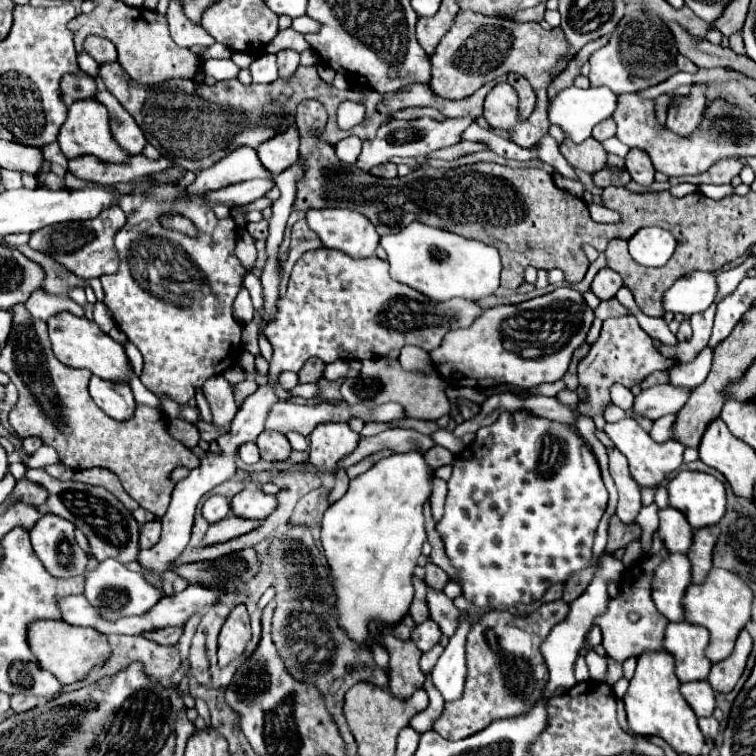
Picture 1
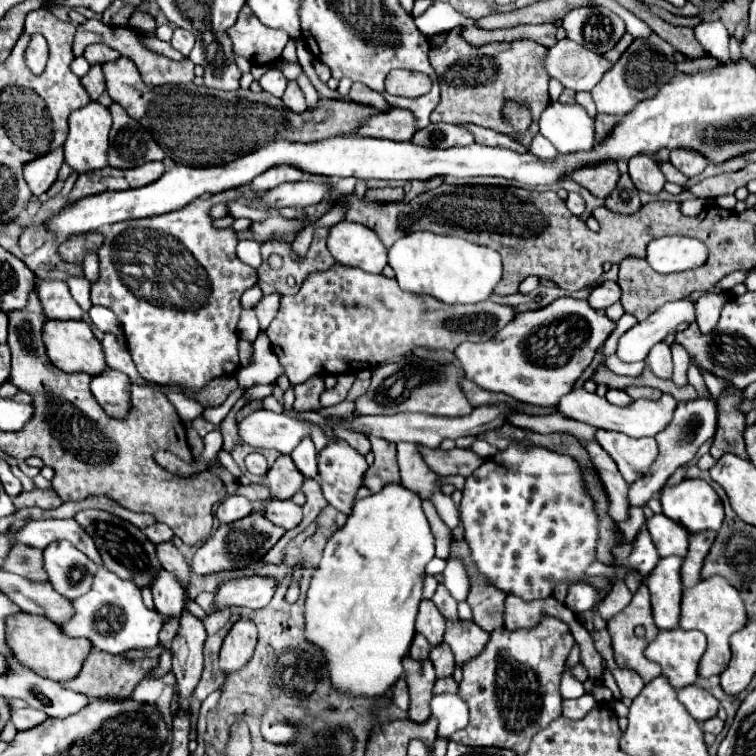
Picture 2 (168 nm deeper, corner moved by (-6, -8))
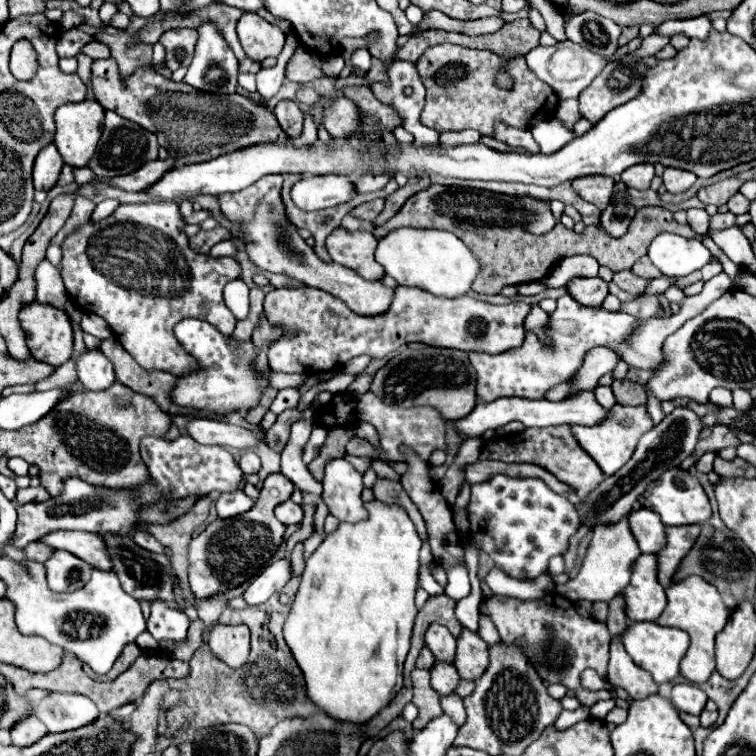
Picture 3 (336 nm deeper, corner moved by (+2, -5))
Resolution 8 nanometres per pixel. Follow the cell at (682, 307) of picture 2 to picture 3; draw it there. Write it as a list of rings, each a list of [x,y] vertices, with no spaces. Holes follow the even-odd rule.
[[[606,345],[594,347],[592,351],[588,351],[588,355],[586,355],[586,359],[584,359],[584,365],[576,371],[576,375],[574,375],[574,379],[576,379],[576,387],[574,387],[572,391],[576,391],[576,389],[594,389],[596,383],[598,383],[598,379],[600,379],[602,375],[614,371],[620,359],[622,359],[620,353],[618,353],[616,349],[612,349],[612,347],[606,347]]]

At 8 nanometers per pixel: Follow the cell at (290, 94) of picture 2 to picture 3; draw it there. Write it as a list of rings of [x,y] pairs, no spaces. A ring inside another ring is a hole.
[[[290,99],[280,101],[274,107],[274,115],[276,115],[276,119],[280,121],[282,129],[288,133],[290,139],[300,135],[300,131],[302,131],[302,111],[300,111],[296,101],[290,101]]]

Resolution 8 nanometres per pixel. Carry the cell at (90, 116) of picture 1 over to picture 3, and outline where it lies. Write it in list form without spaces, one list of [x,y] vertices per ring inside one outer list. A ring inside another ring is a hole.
[[[98,101],[62,105],[56,115],[54,145],[70,167],[86,167],[102,135],[104,109]]]

